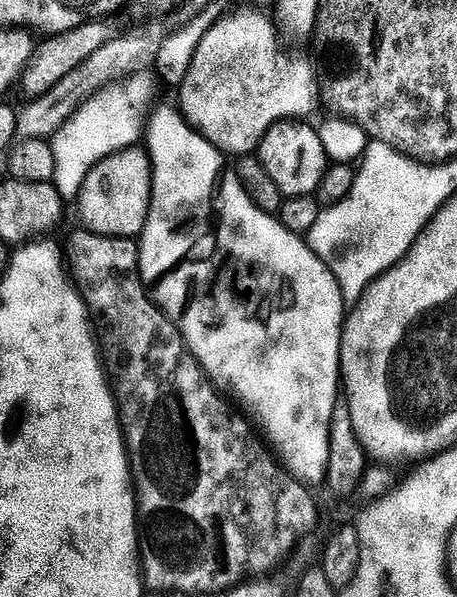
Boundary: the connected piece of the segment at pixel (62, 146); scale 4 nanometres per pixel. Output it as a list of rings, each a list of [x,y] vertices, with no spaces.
[[[134,71],[113,84],[103,86],[94,96],[87,98],[63,123],[59,132],[54,134],[52,148],[55,171],[52,181],[57,185],[60,196],[73,193],[77,198],[84,179],[99,161],[122,149],[137,146],[143,140],[144,130],[148,125],[146,116],[154,105],[156,77],[154,73],[142,72]]]

